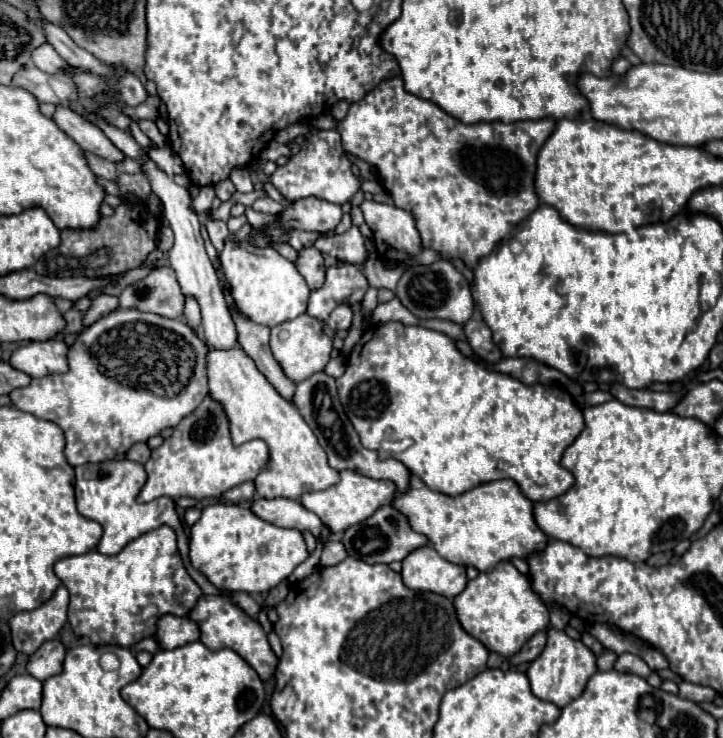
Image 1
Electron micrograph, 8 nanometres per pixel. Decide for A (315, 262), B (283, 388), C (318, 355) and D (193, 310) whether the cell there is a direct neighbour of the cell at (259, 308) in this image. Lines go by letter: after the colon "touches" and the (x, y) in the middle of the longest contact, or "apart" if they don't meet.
A: touches (302, 277)
B: touches (250, 318)
C: touches (288, 320)
D: apart

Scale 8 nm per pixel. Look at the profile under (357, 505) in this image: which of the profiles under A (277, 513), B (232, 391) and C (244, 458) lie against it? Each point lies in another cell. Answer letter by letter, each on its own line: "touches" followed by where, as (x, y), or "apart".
A: touches (317, 515)
B: touches (322, 489)
C: apart

